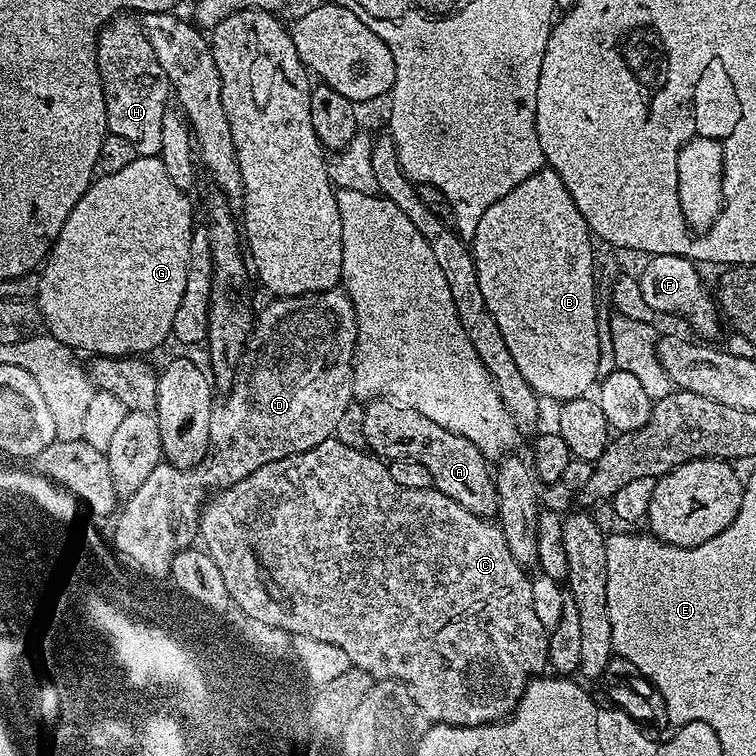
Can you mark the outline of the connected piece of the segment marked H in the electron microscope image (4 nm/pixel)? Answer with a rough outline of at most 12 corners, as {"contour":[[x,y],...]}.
{"contour":[[139,19],[96,37],[109,133],[159,156],[170,87]]}

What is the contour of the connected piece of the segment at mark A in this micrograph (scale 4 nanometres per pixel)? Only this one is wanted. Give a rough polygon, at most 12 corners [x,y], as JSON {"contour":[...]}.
{"contour":[[368,402],[373,453],[421,463],[432,487],[497,515],[494,472],[474,442],[418,410]]}

